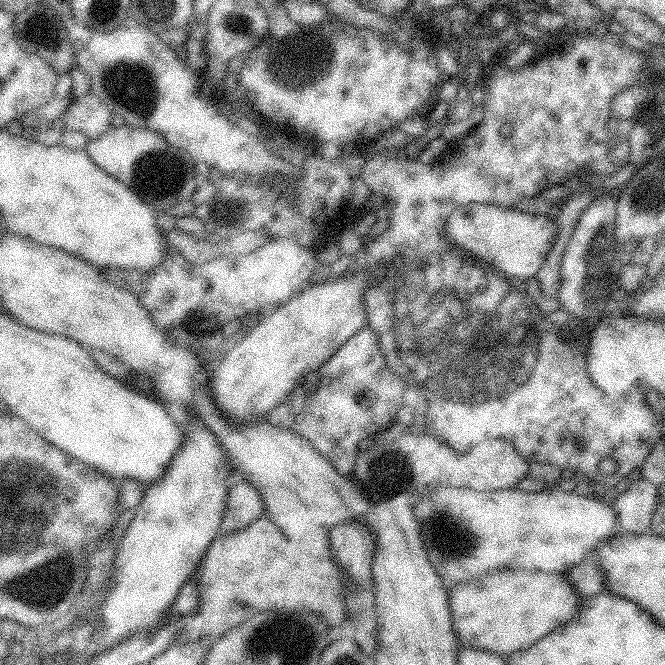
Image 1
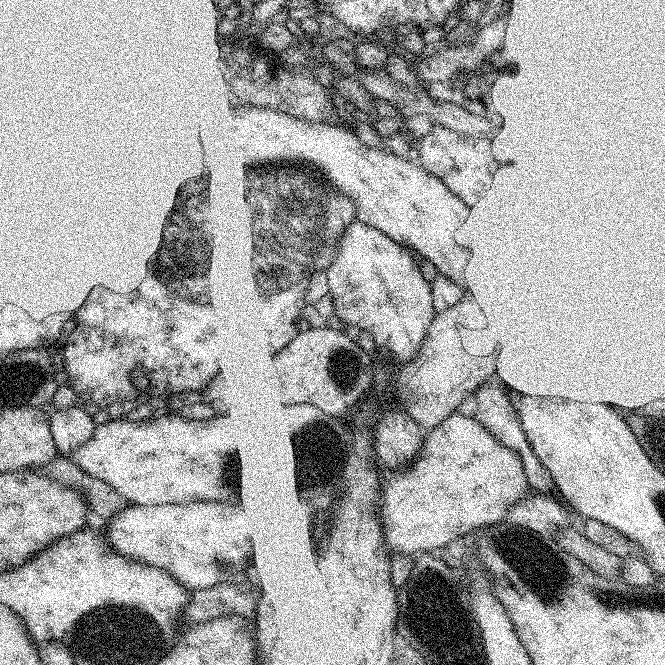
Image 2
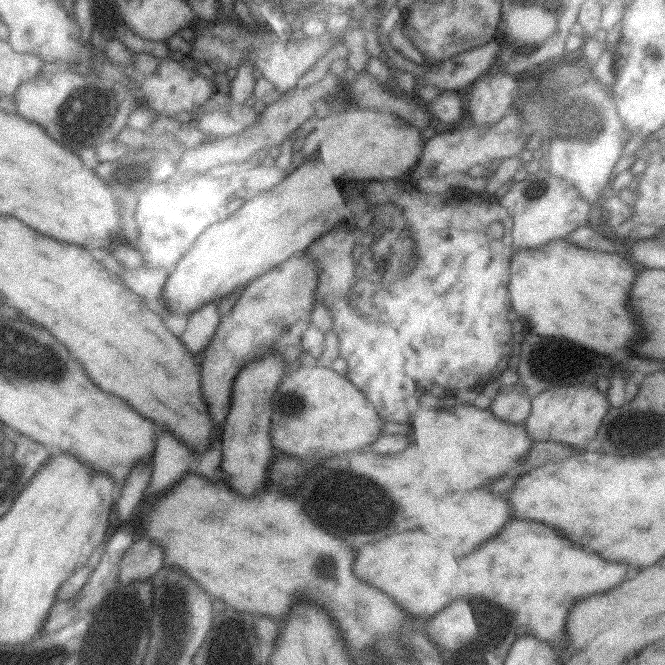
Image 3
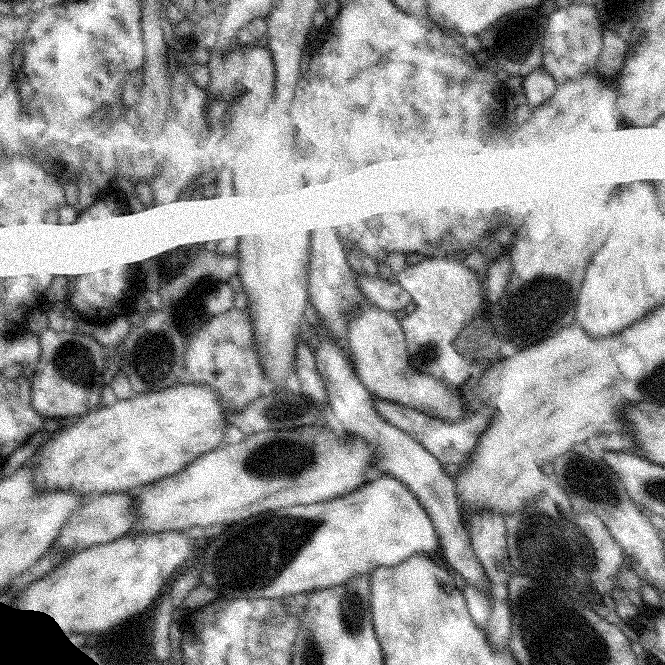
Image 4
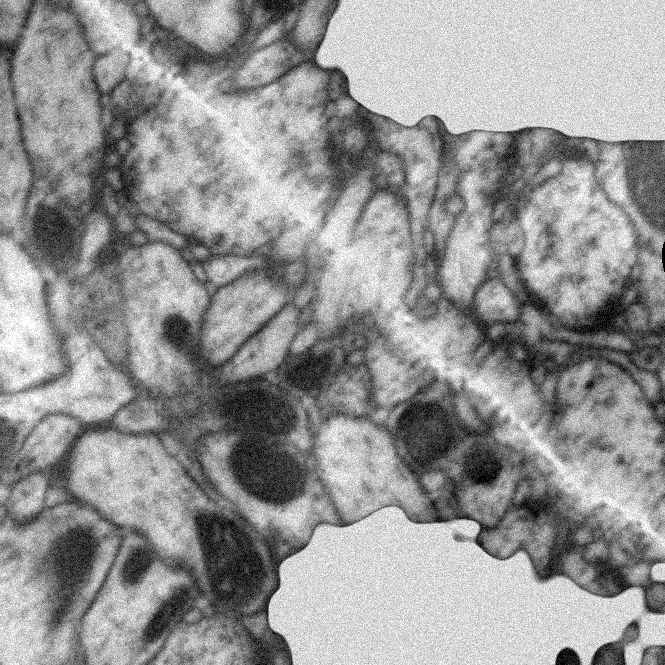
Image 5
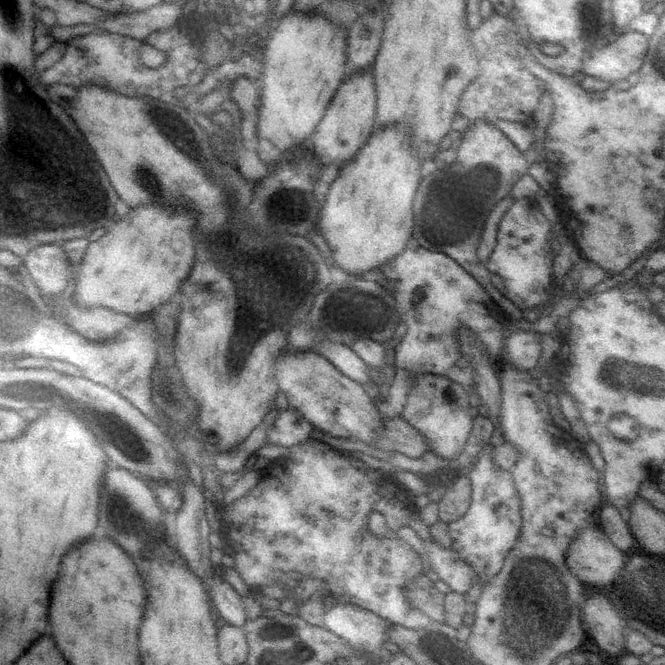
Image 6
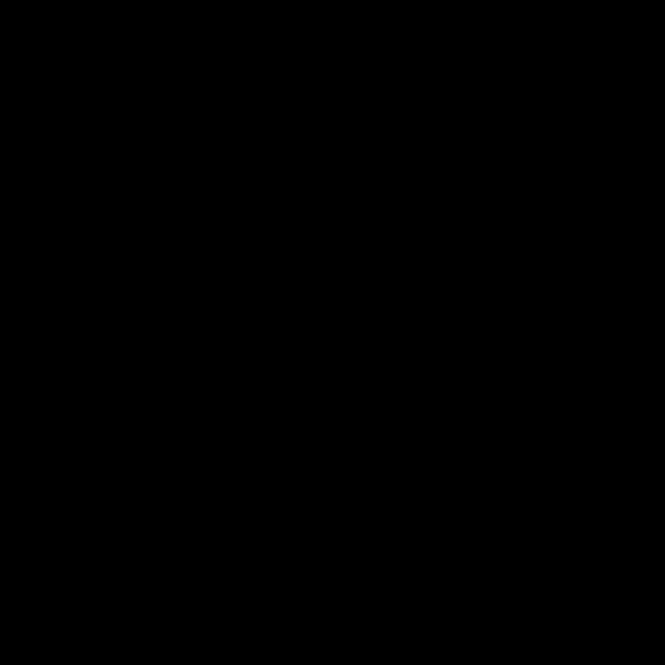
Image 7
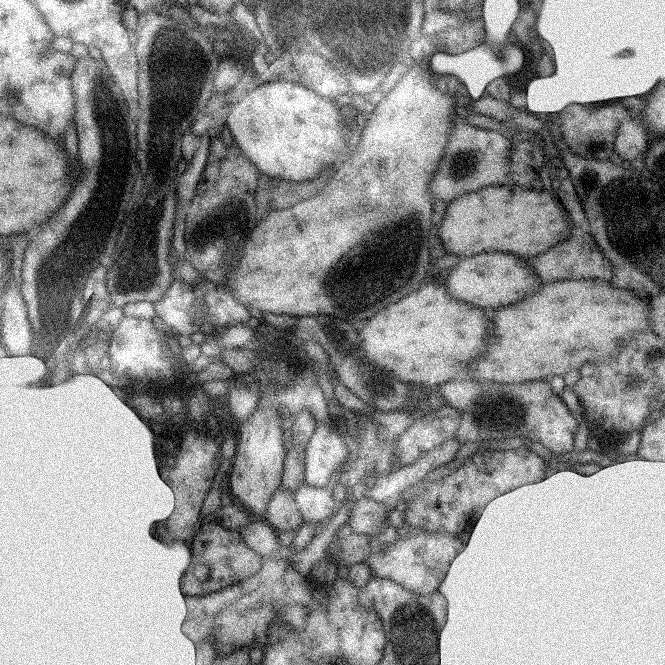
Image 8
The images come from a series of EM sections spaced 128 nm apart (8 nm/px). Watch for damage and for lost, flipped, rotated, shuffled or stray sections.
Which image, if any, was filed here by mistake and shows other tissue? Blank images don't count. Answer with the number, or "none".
none

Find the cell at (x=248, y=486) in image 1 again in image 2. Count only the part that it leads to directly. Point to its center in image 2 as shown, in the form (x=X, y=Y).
(x=493, y=413)

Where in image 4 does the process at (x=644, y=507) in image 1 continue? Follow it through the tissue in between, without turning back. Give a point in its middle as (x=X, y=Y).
(x=539, y=87)

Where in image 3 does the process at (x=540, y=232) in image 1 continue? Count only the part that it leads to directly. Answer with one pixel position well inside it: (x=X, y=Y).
(x=362, y=145)

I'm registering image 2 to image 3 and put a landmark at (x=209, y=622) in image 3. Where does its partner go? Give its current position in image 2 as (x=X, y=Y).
(x=448, y=574)

